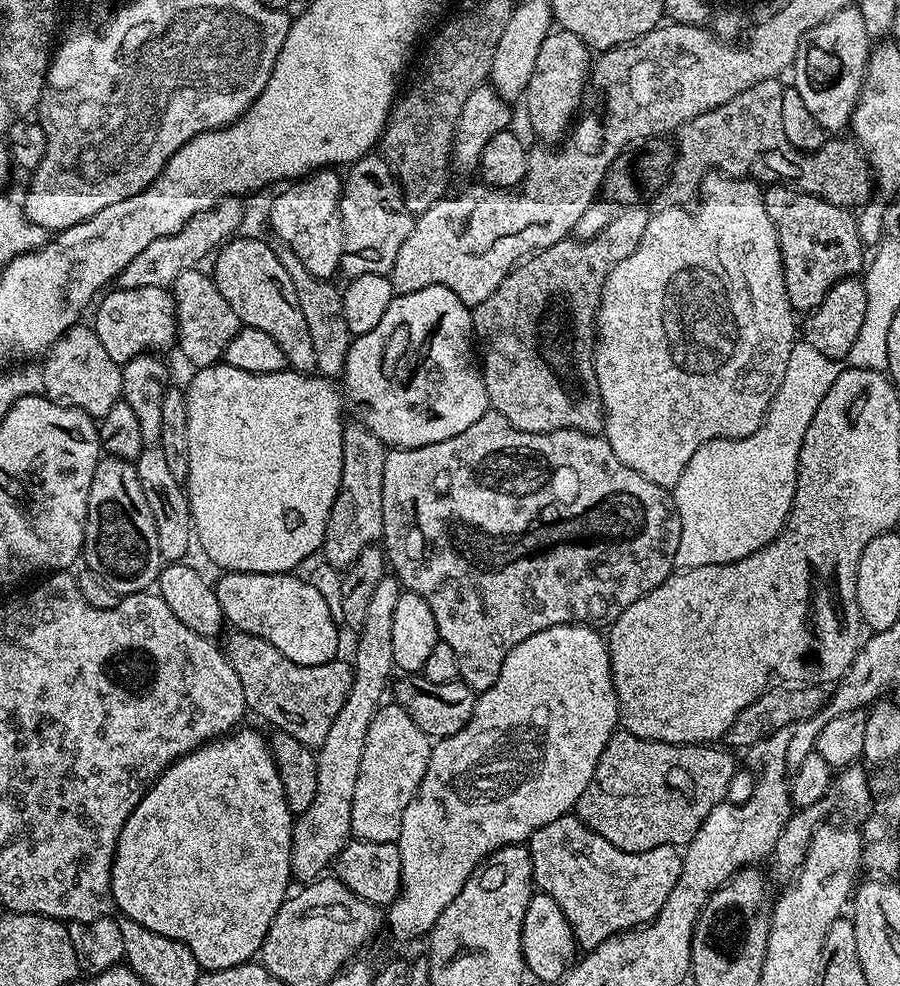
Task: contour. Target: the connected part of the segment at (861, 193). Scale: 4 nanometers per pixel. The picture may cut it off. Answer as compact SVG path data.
M779 77L763 79L762 82L750 86L750 90L742 90L742 94L730 98L730 102L704 114L698 114L694 119L676 129L674 136L675 139L680 139L680 148L678 144L674 171L666 185L669 205L691 205L691 200L693 199L693 203L697 199L700 183L713 169L730 176L749 176L752 178L760 178L760 175L768 176L773 172L776 175L773 177L799 188L800 191L808 192L812 196L821 196L823 200L834 206L842 206L849 210L859 209L873 199L874 173L868 164L866 155L855 141L830 138L814 152L800 151L790 142L786 136L786 130L783 129L782 96L786 86L784 82L781 82Z

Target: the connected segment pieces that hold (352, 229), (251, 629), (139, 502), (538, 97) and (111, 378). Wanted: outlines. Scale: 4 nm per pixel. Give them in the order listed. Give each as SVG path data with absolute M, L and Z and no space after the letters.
M383 155L363 156L355 160L347 172L340 189L344 235L340 272L348 278L362 274L388 276L394 266L394 258L398 258L398 246L402 246L410 234L414 215L404 205L403 190Z
M225 571L221 576L224 577L214 584L218 606L222 606L225 621L235 631L254 634L270 642L278 654L286 654L286 658L298 662L298 666L318 666L337 659L340 632L336 629L333 605L332 608L328 605L327 598L310 581L283 572Z
M105 455L96 464L94 478L88 491L88 517L84 531L84 551L82 560L87 571L106 582L121 597L133 592L147 592L160 579L162 561L158 550L158 534L154 530L154 514L150 514L150 505L146 503L146 494L138 486L136 465L130 460L120 460L117 456Z
M563 30L549 32L546 42L542 42L542 50L538 50L538 59L534 62L534 74L530 74L528 88L522 97L522 104L528 107L528 120L532 123L532 132L540 142L563 141L566 133L574 123L574 117L582 104L586 85L590 75L590 49L574 34Z
M84 322L76 323L65 336L53 342L43 360L44 391L49 397L56 399L59 404L81 408L93 418L99 418L105 416L110 406L114 406L117 400L121 399L121 365L116 364L114 358L110 358L110 354L106 354L102 342L98 342L95 327L88 325L87 328Z

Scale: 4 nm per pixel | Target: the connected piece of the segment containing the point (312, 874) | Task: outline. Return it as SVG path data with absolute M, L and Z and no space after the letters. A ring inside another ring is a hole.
M386 574L382 582L374 589L374 595L366 610L366 618L358 630L360 636L356 640L356 653L350 656L352 665L352 685L346 694L346 702L342 702L342 710L338 710L338 718L330 722L330 730L326 730L326 738L320 743L315 753L318 788L314 790L314 800L306 810L295 817L292 825L292 874L300 882L311 882L323 877L324 872L333 867L336 856L349 844L352 836L352 807L354 806L354 782L358 782L358 766L362 766L362 750L366 746L366 734L370 730L370 722L376 709L381 707L386 696L386 689L394 676L394 610L398 607L401 594L400 581L395 575Z

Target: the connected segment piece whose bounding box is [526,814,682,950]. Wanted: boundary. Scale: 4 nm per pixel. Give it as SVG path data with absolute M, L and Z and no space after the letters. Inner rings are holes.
M575 814L554 818L550 826L542 826L526 841L526 847L528 857L532 859L535 887L558 902L562 914L566 914L570 922L577 945L584 950L597 948L612 936L654 920L658 910L666 906L666 898L670 898L670 890L674 890L680 877L682 856L673 845L663 844L645 852L618 850L618 846L606 842L602 834L594 834L594 830L586 827Z

